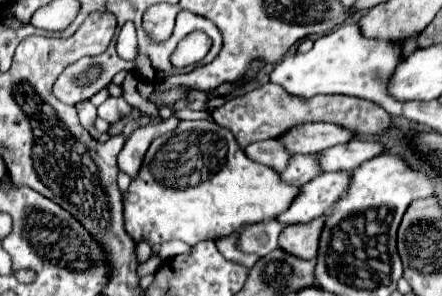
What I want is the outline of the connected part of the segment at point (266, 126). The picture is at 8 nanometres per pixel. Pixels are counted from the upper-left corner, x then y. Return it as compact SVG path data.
M265 83L245 95L229 99L225 105L215 109L211 117L217 125L229 129L235 135L235 141L243 149L255 141L277 139L289 127L295 127L297 123L309 123L309 121L335 123L345 129L351 129L359 137L377 135L391 127L391 115L373 101L365 101L359 97L345 97L345 95L317 95L313 99L295 99L283 87L277 87L273 83Z

